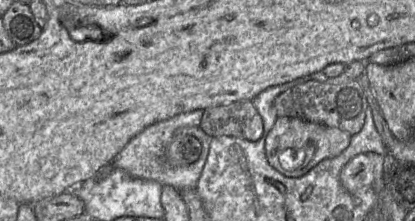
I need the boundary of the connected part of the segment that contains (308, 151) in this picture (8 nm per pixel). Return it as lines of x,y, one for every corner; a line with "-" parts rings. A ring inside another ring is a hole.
278,117
267,135
265,152
268,163
286,177
307,174
321,161
334,158
349,145
351,135
338,128
308,122
295,117

